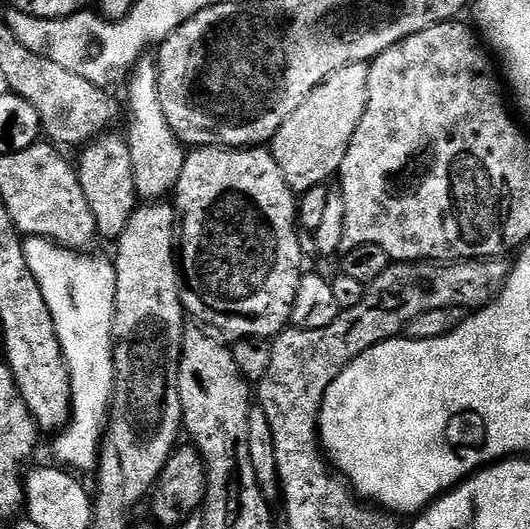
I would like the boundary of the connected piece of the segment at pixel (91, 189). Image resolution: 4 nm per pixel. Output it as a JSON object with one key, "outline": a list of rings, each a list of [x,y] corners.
{"outline":[[[105,132],[99,138],[93,138],[79,151],[80,166],[78,162],[75,167],[82,192],[86,196],[86,204],[90,204],[90,212],[94,212],[97,235],[101,239],[112,238],[111,240],[118,240],[124,235],[126,224],[130,224],[130,216],[138,205],[128,139],[123,133],[116,133]]]}

